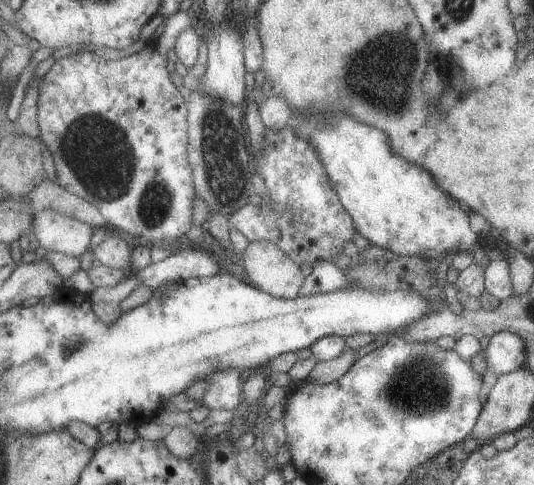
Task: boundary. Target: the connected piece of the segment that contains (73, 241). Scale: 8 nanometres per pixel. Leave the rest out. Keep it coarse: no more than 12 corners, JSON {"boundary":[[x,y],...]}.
{"boundary":[[54,209],[40,211],[34,232],[43,247],[80,258],[97,230]]}

